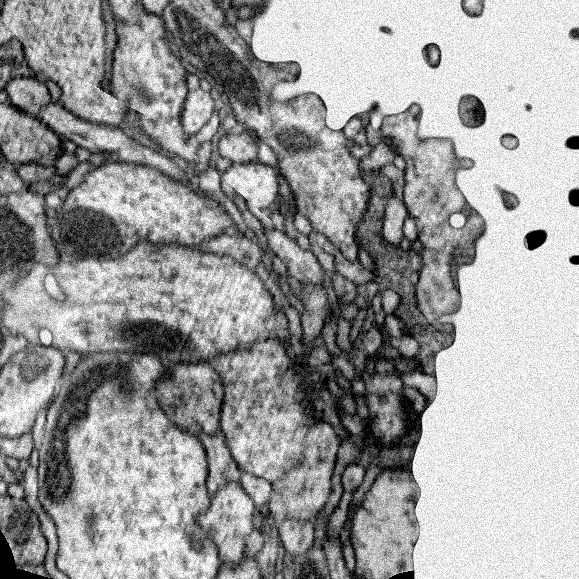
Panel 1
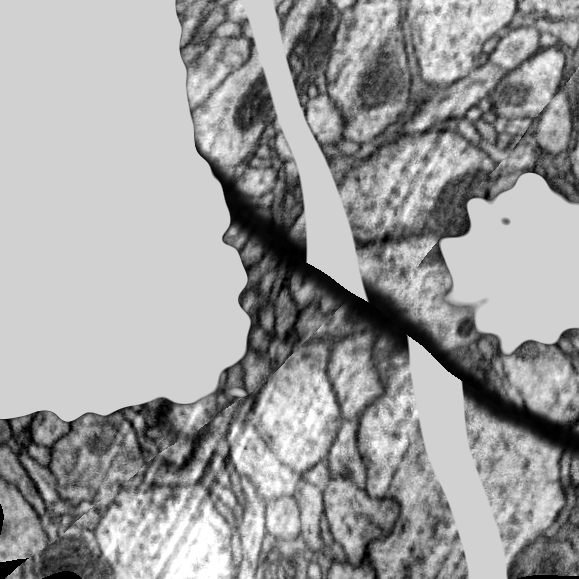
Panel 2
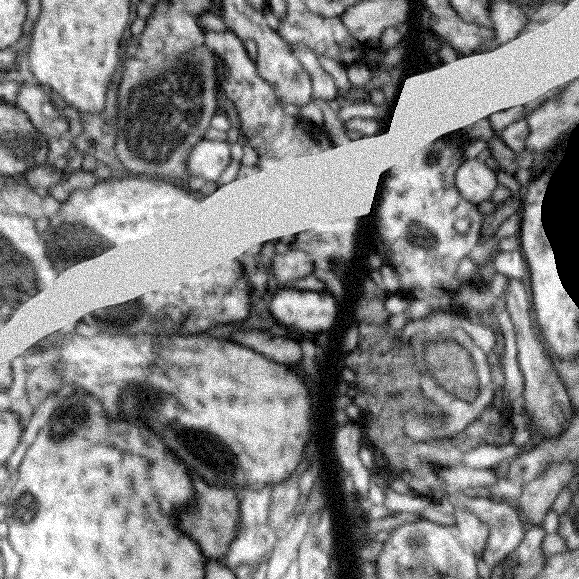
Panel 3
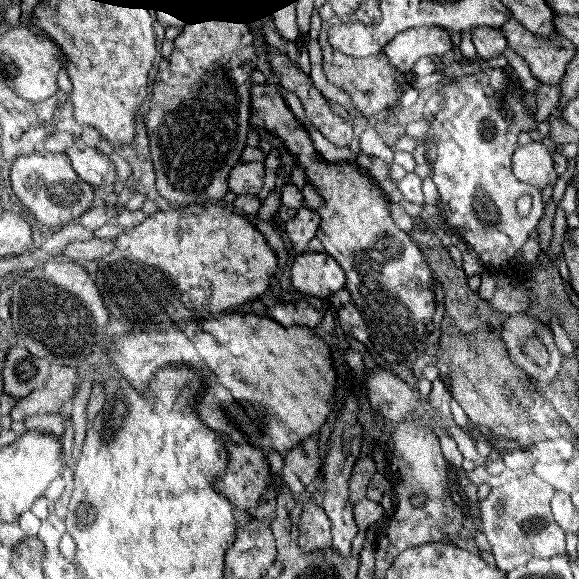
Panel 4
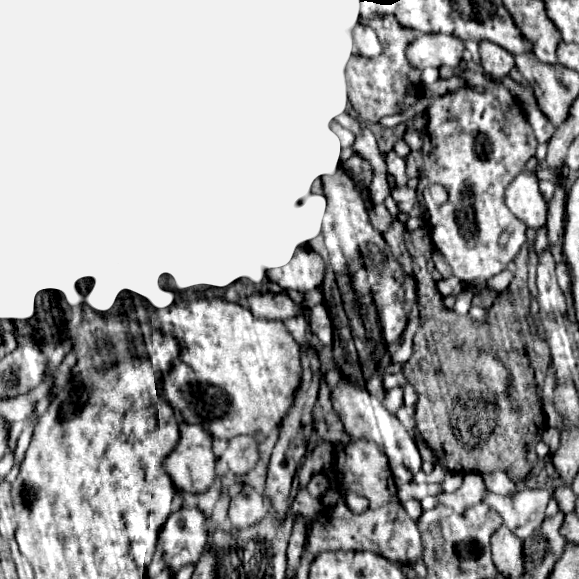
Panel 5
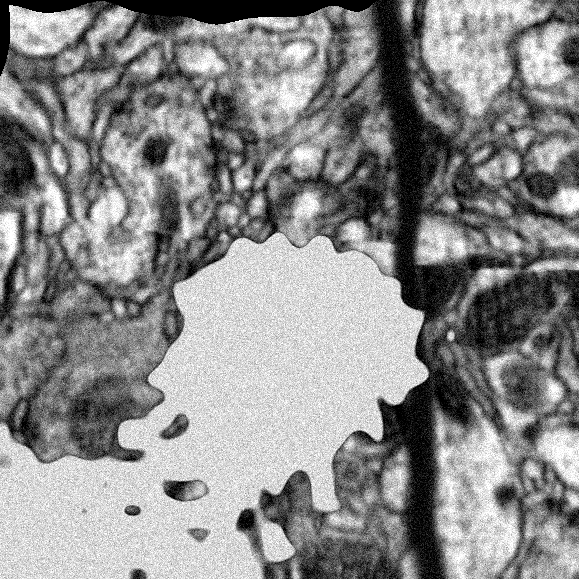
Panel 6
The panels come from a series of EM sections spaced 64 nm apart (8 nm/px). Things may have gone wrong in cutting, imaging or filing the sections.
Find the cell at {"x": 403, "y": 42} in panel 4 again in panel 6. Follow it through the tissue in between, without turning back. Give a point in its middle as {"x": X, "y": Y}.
{"x": 199, "y": 58}

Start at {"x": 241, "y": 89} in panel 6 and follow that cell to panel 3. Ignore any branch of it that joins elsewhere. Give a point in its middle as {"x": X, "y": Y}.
{"x": 326, "y": 37}

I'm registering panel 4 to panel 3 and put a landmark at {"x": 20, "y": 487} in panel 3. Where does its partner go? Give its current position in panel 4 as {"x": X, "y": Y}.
{"x": 76, "y": 500}

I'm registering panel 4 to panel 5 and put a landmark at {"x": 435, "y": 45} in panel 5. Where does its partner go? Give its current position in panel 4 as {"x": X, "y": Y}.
{"x": 423, "y": 32}

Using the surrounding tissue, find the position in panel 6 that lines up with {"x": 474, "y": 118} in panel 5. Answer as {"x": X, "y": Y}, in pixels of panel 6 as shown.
{"x": 164, "y": 129}

